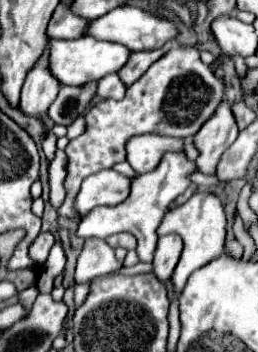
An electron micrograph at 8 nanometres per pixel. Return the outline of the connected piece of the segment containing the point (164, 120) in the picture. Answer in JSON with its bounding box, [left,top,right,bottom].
[58,45,224,219]

